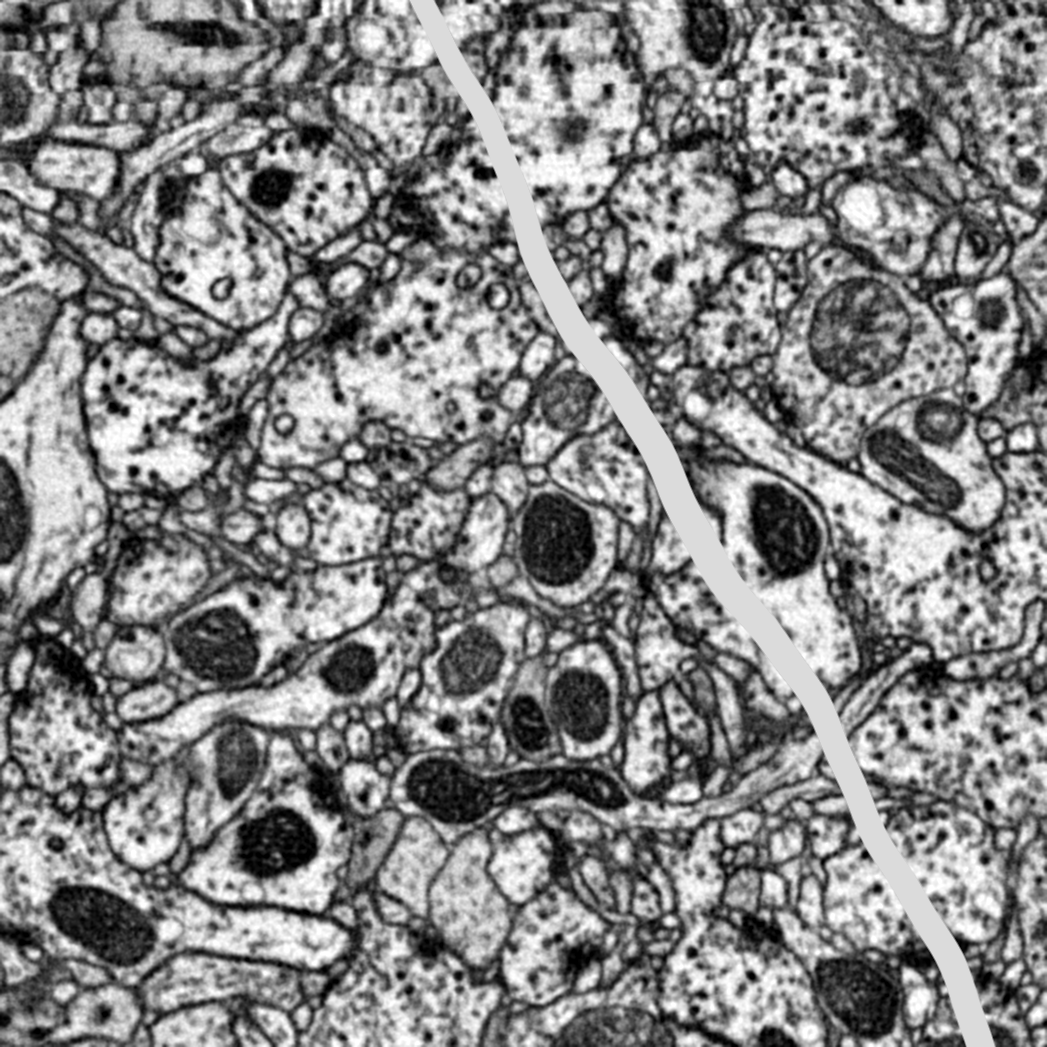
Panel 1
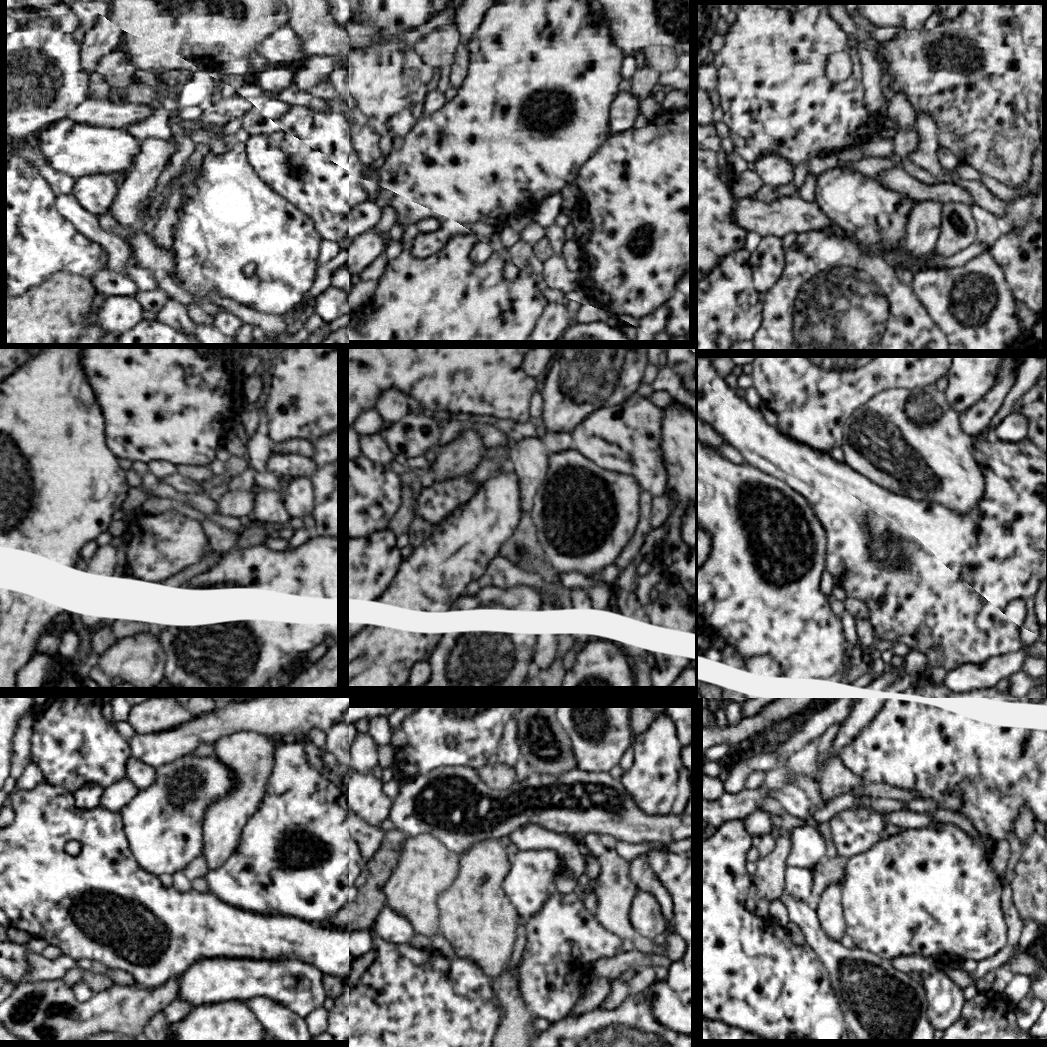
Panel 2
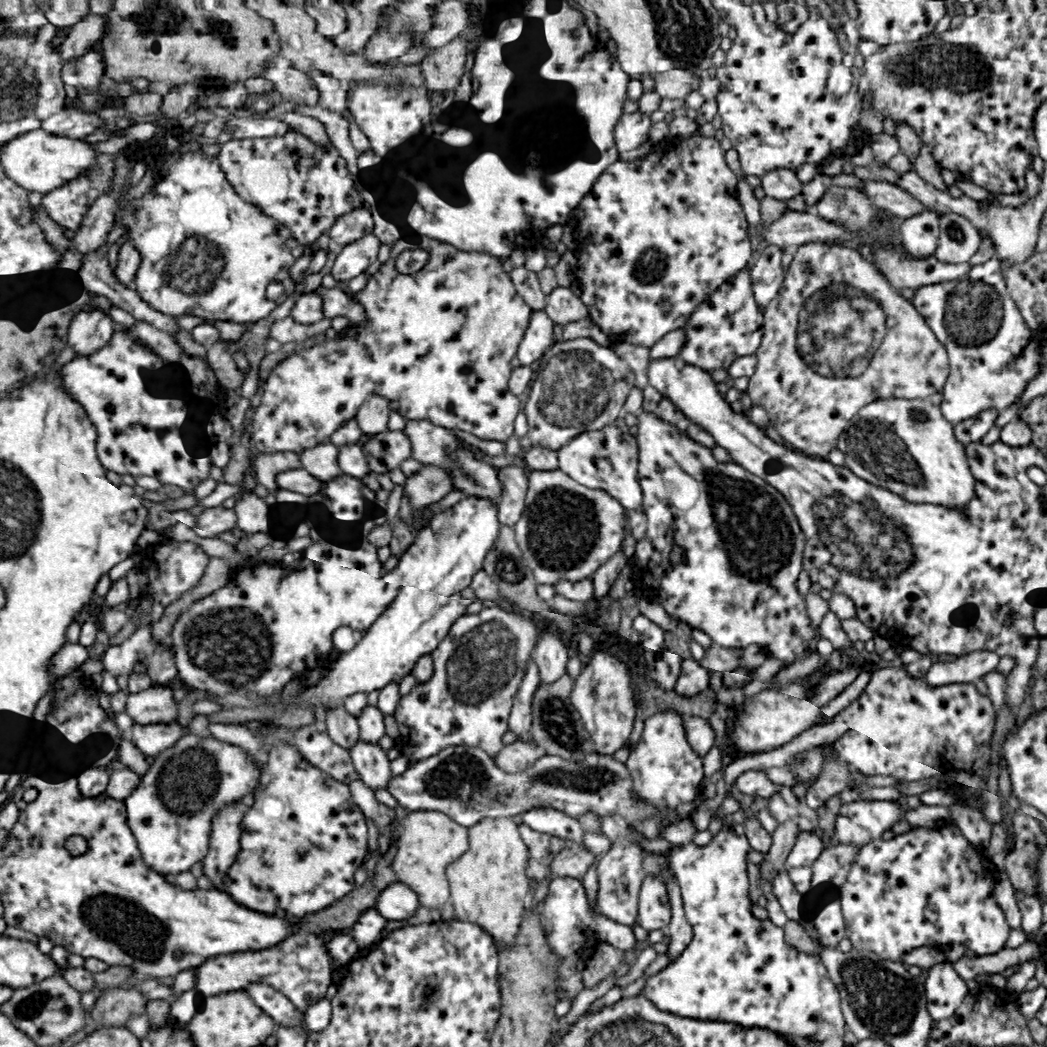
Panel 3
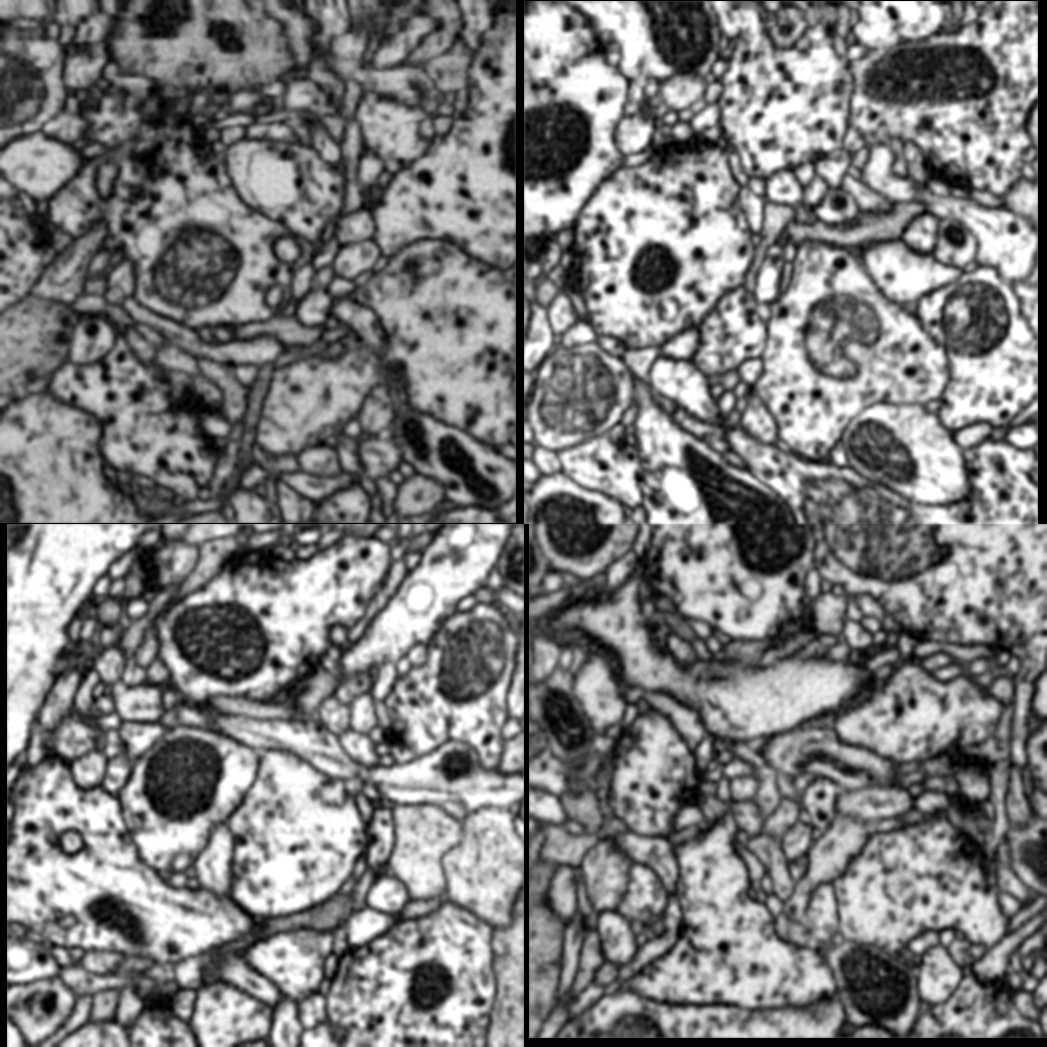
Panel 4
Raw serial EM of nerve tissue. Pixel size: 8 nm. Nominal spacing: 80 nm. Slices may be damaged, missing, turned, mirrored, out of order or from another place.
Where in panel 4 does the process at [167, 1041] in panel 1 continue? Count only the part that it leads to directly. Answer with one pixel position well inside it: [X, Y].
[225, 1017]

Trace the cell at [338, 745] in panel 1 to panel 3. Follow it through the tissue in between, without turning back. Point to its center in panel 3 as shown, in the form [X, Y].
[344, 728]

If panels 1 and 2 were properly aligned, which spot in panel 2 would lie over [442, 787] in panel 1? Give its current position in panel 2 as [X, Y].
[452, 806]

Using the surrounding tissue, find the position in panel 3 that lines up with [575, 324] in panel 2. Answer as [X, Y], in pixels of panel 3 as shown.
[562, 342]

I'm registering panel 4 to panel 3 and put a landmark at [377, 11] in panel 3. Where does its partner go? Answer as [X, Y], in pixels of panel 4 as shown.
[380, 14]

